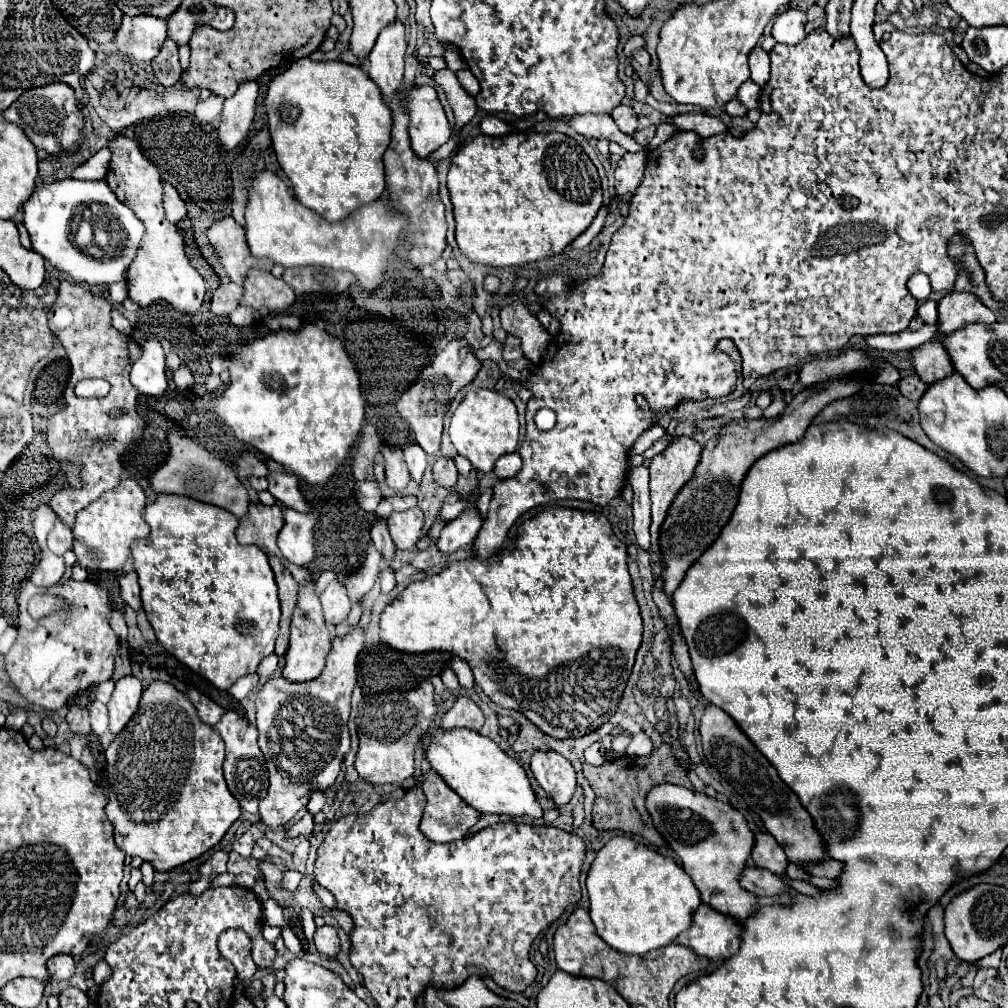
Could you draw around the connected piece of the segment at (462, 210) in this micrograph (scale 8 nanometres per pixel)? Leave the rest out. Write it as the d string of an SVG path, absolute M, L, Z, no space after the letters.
M514 132L502 138L480 134L456 152L448 190L454 204L456 242L468 260L484 266L520 266L550 258L564 252L592 224L602 208L600 178L582 146L570 146L568 138L560 132Z

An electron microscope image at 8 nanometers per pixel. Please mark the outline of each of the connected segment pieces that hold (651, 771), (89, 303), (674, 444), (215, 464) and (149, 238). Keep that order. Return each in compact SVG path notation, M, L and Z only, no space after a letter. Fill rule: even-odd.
M662 744L658 750L654 750L650 756L644 758L634 758L634 756L620 756L614 760L608 760L602 766L592 766L592 764L582 764L586 780L592 784L596 792L596 802L592 810L592 824L596 830L624 830L630 834L644 836L648 842L654 846L666 846L666 840L662 840L662 834L656 832L650 814L646 812L644 800L648 792L654 786L660 784L678 784L690 790L696 790L692 782L686 776L686 770L678 764L678 758L672 752L670 744Z
M64 280L48 314L50 330L66 350L70 374L62 392L64 406L48 418L46 440L54 460L76 464L82 478L80 490L56 492L50 500L50 508L70 528L74 526L78 510L86 508L102 492L114 488L120 482L124 470L122 456L130 444L142 438L145 426L136 411L140 392L130 384L130 368L142 350L132 338L120 334L112 326L110 312L112 304L106 298L90 292L86 286L70 284ZM118 340L122 344L118 344ZM82 380L106 380L110 384L110 392L106 396L80 398L74 390Z
M678 436L674 438L668 448L660 454L656 454L652 460L650 460L650 496L652 496L652 526L650 526L650 532L652 532L652 548L650 548L650 562L652 562L652 568L654 572L658 574L660 572L660 554L658 554L658 530L660 530L660 524L664 522L664 516L666 516L666 510L668 506L672 504L674 496L678 494L678 490L682 488L682 484L686 484L692 474L694 474L694 468L700 460L700 452L702 452L702 446L694 440L694 438L688 438L688 436Z
M170 436L170 458L156 474L150 476L150 486L156 492L182 494L182 496L190 496L190 498L200 500L200 502L220 506L220 508L232 512L238 518L246 516L246 508L250 506L248 490L236 478L232 468L226 466L222 460L214 458L206 448L198 446L190 438Z
M116 136L108 140L108 148L112 152L112 160L108 166L106 182L110 184L118 200L124 202L128 208L132 208L134 214L146 226L146 234L142 238L138 256L128 268L126 276L128 296L136 300L142 308L150 306L156 300L166 300L184 314L196 314L204 302L204 280L190 266L190 260L184 252L184 240L178 234L178 228L170 224L170 220L166 220L164 216L162 178L158 168L150 160L146 160L136 142L132 142L126 136Z

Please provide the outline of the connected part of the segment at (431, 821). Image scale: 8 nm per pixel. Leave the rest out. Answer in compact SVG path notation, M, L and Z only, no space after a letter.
M428 770L428 772L422 776L422 790L424 790L426 798L428 798L426 808L424 808L424 816L422 816L422 822L420 822L422 834L424 834L428 840L432 840L432 842L454 842L454 840L466 838L468 830L478 822L480 812L476 812L474 808L470 808L470 806L442 780L442 776L438 776L438 772Z

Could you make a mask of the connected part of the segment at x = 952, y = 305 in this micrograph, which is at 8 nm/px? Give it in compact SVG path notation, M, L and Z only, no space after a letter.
M948 292L938 302L938 332L932 340L942 342L944 336L952 334L960 326L976 324L976 322L992 324L992 322L996 322L996 316L974 294L970 294L970 292Z

